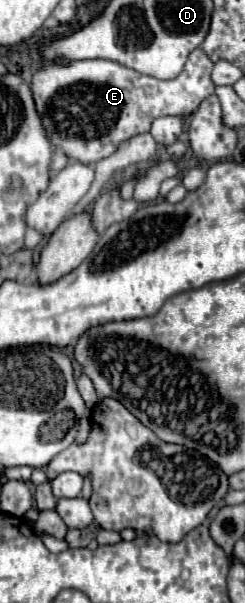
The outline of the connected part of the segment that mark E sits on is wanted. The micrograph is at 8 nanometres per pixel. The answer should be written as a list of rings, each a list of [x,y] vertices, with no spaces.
[[[201,47],[189,53],[183,71],[169,81],[137,73],[115,61],[71,61],[37,69],[31,81],[31,91],[53,147],[63,151],[69,159],[89,165],[115,153],[123,141],[149,133],[151,123],[157,117],[175,115],[187,119],[199,103],[215,91],[211,69],[213,61]]]

